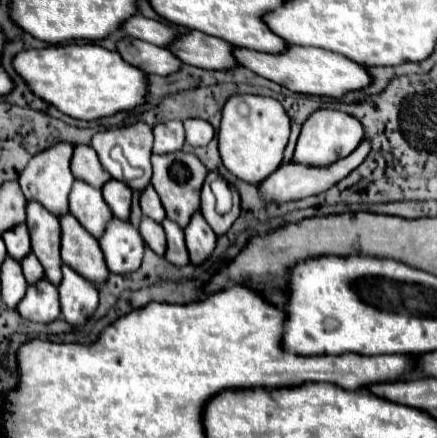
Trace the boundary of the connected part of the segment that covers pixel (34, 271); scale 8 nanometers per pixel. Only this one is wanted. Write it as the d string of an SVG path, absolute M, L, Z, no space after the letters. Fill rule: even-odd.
M28 254L20 264L22 264L22 270L24 270L24 278L26 278L26 282L28 282L30 286L44 276L42 264L38 262L38 258L34 258L34 254Z

